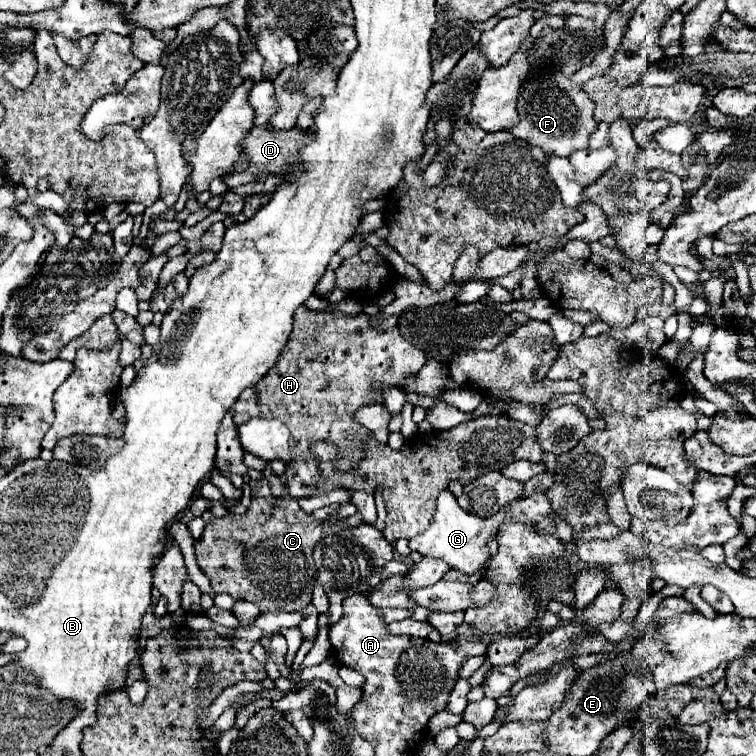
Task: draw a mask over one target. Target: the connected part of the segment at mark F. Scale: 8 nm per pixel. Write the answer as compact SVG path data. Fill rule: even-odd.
M537 70L525 80L519 100L517 100L519 124L509 128L509 132L531 146L539 146L547 154L571 156L575 150L587 148L589 134L597 130L593 120L593 102L589 96L577 88L571 76L543 76Z

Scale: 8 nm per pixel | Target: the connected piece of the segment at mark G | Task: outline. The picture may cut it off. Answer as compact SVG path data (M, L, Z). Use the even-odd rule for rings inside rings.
M443 488L443 492L439 492L437 496L437 510L431 520L431 526L425 532L411 538L409 548L429 558L441 558L451 568L461 570L465 574L473 574L477 570L485 572L489 566L489 550L485 548L485 544L495 538L501 522L503 522L503 510L497 516L483 520L475 514L461 510L455 496L449 492L449 488Z

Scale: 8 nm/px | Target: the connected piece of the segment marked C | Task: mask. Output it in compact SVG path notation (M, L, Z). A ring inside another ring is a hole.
M259 478L251 482L251 504L245 514L227 514L223 518L213 518L205 524L203 536L195 542L195 556L199 568L211 580L215 592L225 592L235 600L249 600L257 604L263 612L265 610L285 610L295 612L303 610L311 602L313 584L317 580L317 570L313 562L313 548L315 544L335 530L333 524L327 520L317 520L313 514L307 514L295 498L289 494L285 496L271 496L271 488L267 478Z

